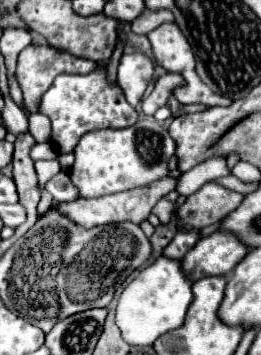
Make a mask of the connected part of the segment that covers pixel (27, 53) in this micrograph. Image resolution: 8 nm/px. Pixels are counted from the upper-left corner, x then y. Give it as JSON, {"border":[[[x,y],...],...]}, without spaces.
{"border":[[[30,44],[18,56],[16,78],[24,94],[26,108],[34,114],[38,112],[38,96],[46,92],[52,80],[62,74],[88,74],[96,66],[94,60],[86,60],[80,56],[72,56],[70,52],[62,52],[54,46],[34,46]]]}

